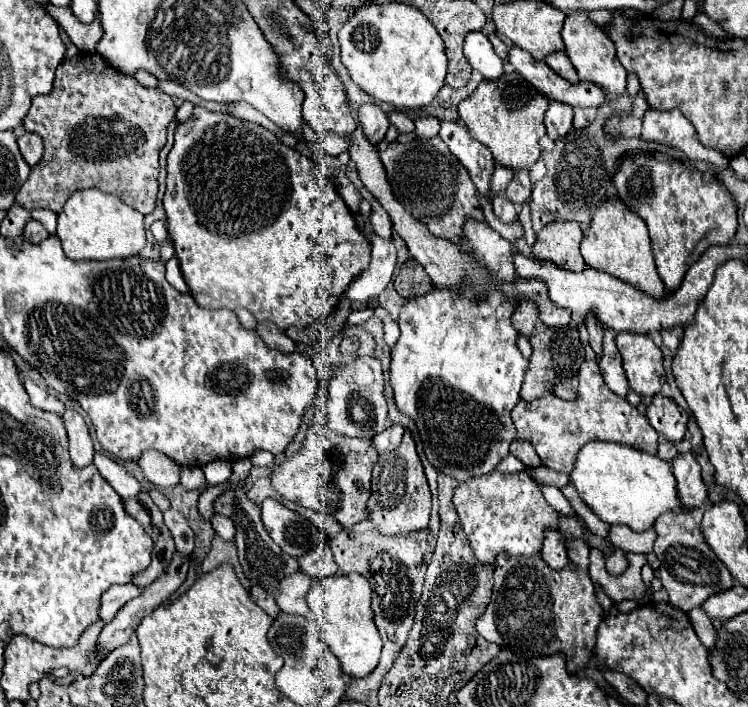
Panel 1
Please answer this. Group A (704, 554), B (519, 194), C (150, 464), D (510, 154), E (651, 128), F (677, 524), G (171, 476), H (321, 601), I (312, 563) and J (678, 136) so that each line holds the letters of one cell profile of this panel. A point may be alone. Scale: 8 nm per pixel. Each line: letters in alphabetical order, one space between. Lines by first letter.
A F
B
C G
D
E J
H
I

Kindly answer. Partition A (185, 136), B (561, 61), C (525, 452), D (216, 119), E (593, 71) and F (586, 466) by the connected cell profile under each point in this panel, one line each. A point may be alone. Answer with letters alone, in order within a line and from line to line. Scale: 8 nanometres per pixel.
A D
B
C
E
F

